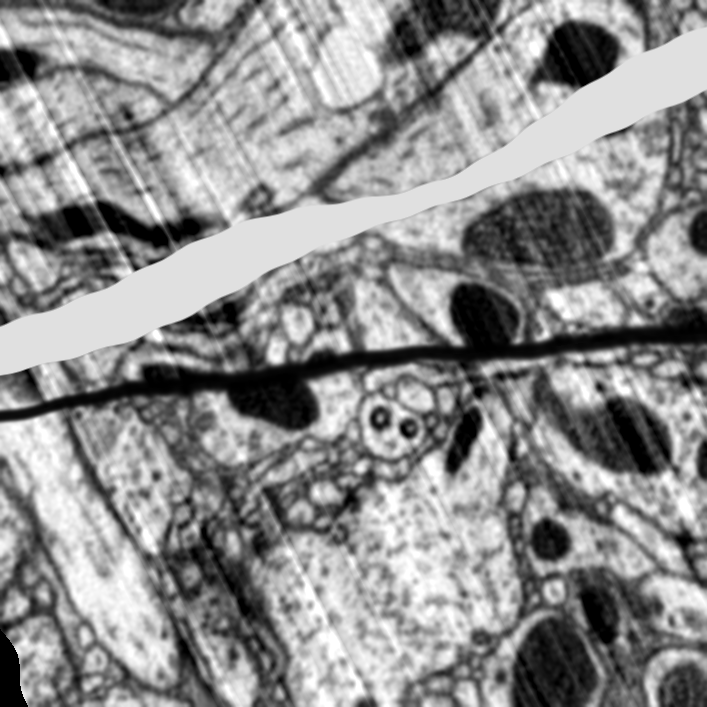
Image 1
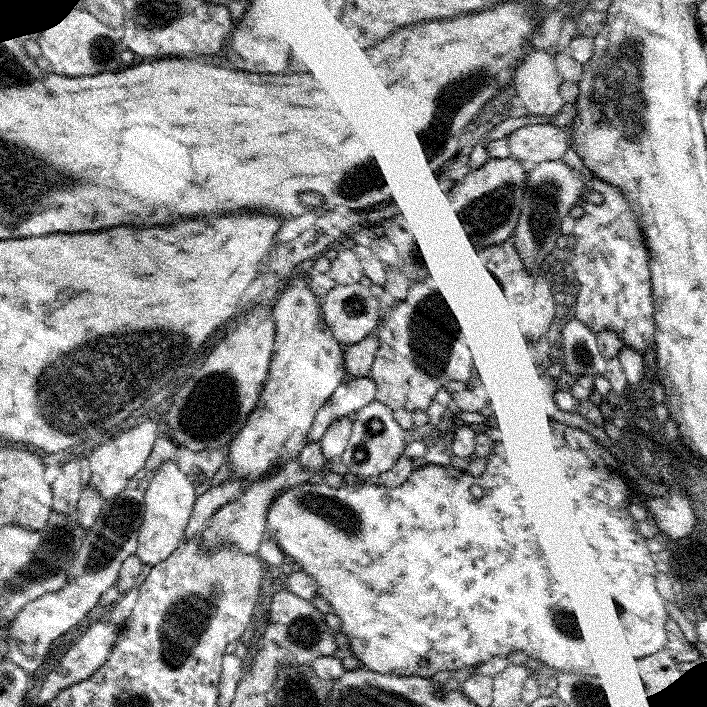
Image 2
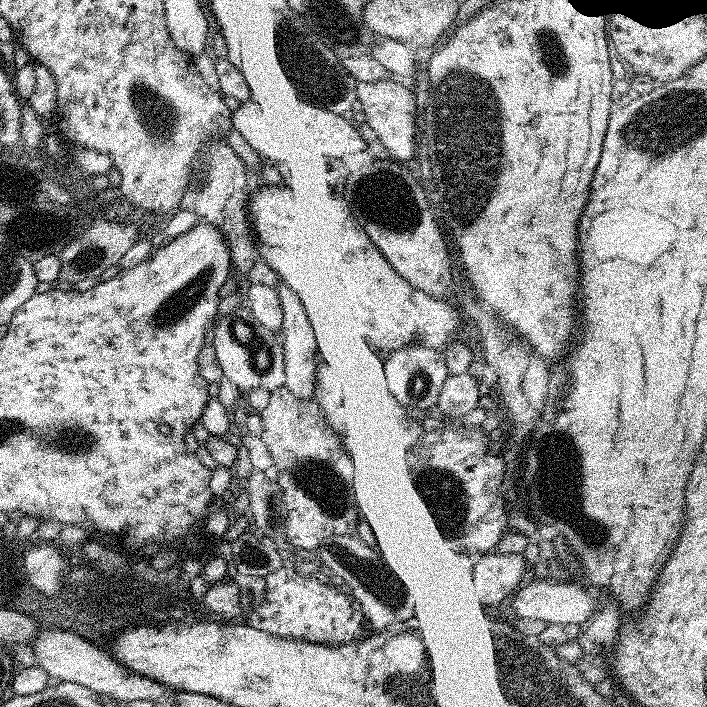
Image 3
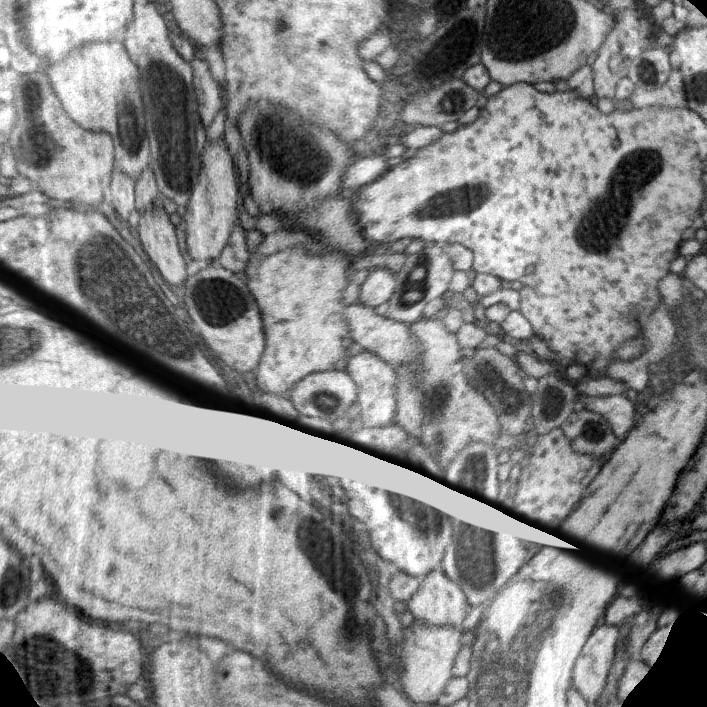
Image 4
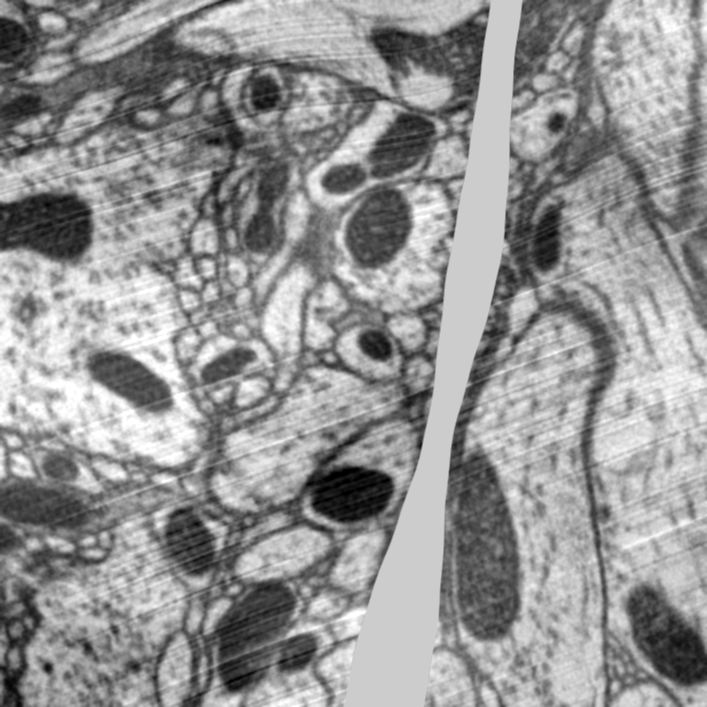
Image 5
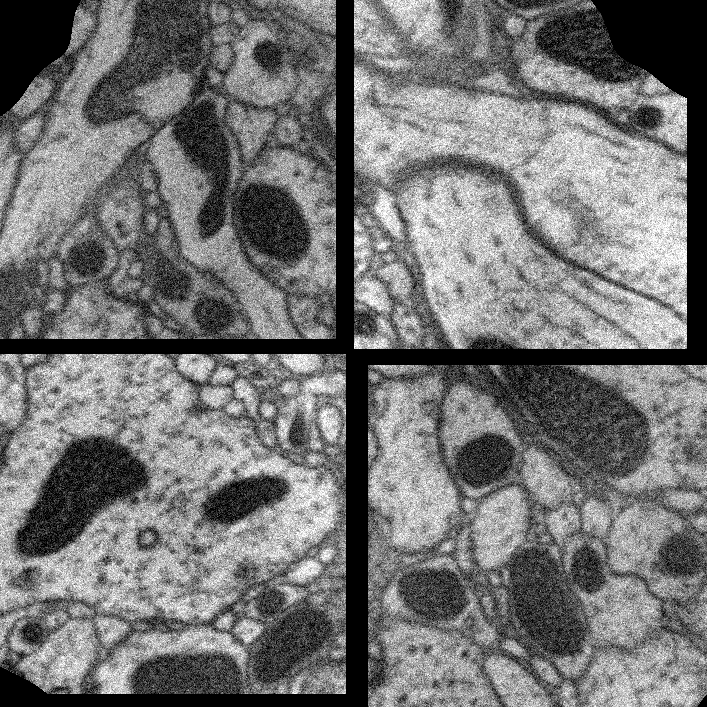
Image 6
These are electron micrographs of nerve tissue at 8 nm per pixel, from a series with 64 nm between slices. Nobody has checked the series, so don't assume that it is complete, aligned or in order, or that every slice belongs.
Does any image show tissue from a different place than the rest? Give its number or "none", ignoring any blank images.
none

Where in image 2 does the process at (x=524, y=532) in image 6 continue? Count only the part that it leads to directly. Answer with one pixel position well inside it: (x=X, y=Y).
(x=170, y=501)

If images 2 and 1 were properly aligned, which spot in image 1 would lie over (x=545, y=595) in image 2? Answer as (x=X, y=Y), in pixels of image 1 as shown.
(x=360, y=667)

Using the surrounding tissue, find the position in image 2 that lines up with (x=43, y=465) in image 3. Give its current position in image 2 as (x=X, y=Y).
(x=611, y=553)

